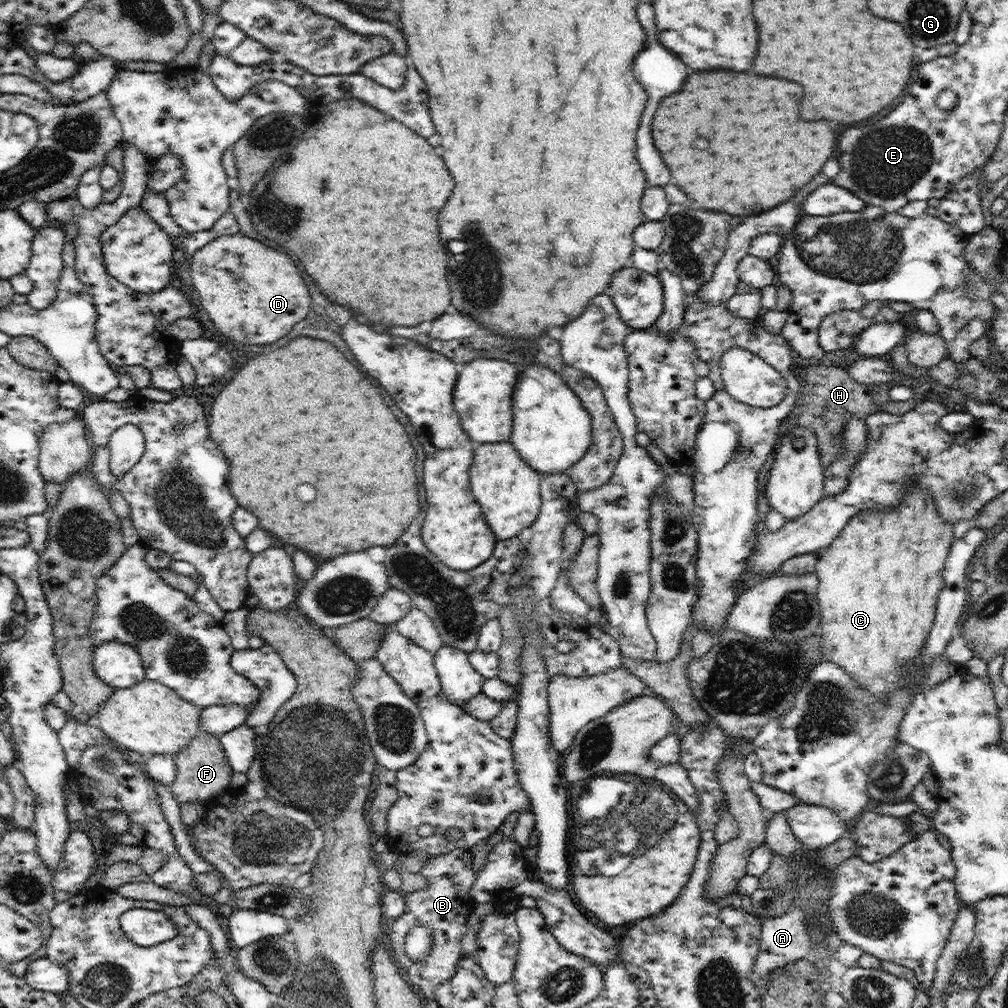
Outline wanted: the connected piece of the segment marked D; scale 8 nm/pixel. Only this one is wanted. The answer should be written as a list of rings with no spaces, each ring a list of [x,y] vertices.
[[[240,232],[212,240],[193,253],[192,280],[216,328],[242,344],[272,344],[310,311],[310,294],[290,256]]]

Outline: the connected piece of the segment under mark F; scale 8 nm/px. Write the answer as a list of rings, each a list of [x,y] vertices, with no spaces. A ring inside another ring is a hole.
[[[200,730],[174,759],[177,773],[171,790],[180,805],[195,801],[206,802],[230,789],[230,774],[233,773],[233,768],[226,758],[219,737]]]

